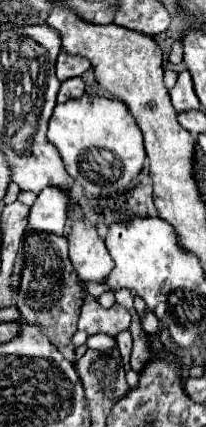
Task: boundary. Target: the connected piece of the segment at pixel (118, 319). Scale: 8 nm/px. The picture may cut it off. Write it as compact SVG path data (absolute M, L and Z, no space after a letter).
M86 299L82 305L78 329L86 333L106 333L116 337L120 331L130 329L130 311L122 305L114 305L110 309L102 309L96 299Z

